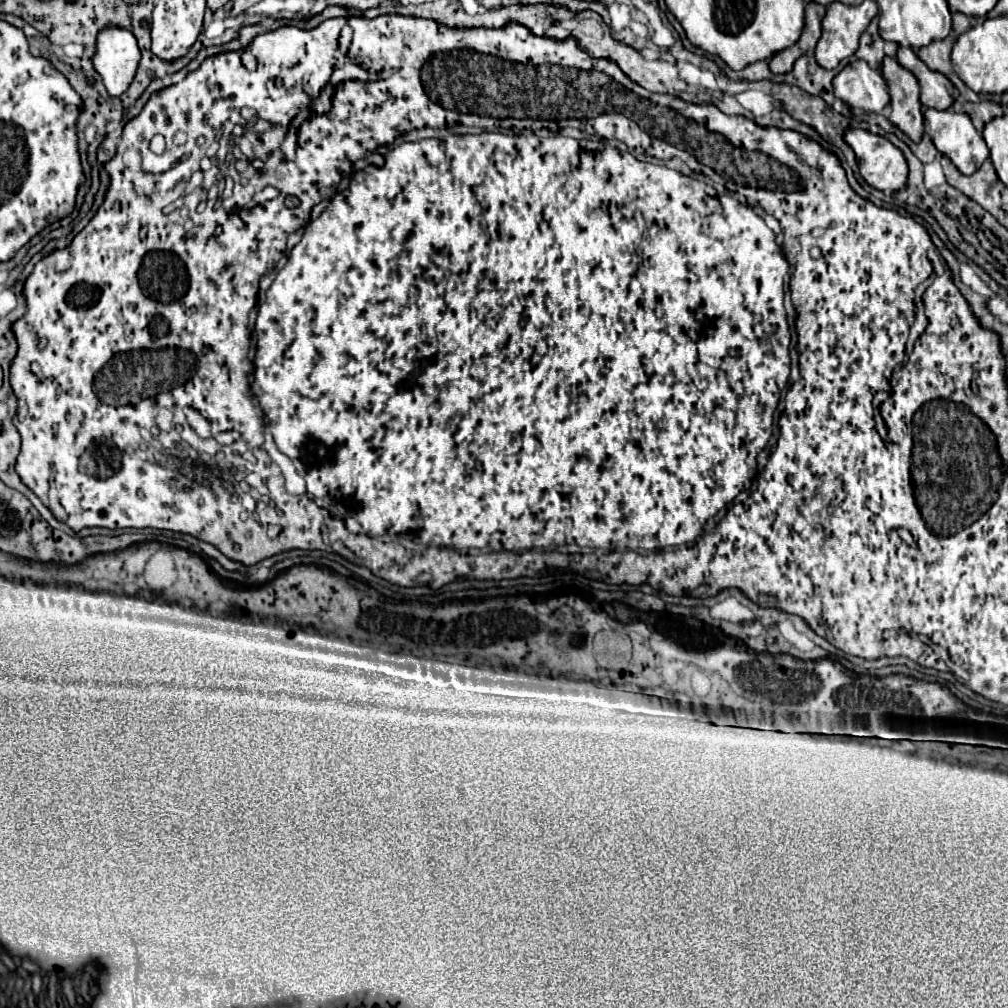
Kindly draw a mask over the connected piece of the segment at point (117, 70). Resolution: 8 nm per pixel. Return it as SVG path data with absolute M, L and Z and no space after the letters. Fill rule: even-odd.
M117 27L101 31L92 62L109 95L119 97L127 91L127 87L133 81L139 59L141 53L137 47L137 39L131 31Z

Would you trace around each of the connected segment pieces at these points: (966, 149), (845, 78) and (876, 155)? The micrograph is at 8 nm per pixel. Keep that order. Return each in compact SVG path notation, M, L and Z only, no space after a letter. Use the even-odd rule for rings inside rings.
M925 109L924 126L925 131L931 137L933 145L951 159L951 163L963 173L963 175L971 175L975 173L981 163L989 157L989 149L981 137L981 133L977 133L977 129L973 127L969 115L965 113L955 113L953 109L947 111L937 111L937 109Z
M861 59L851 61L835 79L835 95L851 109L881 113L889 103L889 89L881 71L871 69Z
M845 129L843 139L855 151L859 173L871 187L885 193L905 187L907 163L891 141L865 129Z

